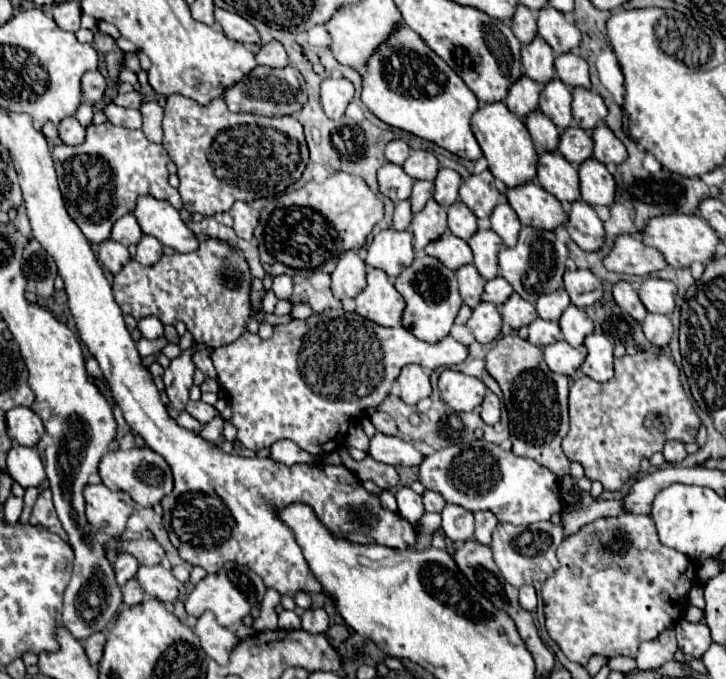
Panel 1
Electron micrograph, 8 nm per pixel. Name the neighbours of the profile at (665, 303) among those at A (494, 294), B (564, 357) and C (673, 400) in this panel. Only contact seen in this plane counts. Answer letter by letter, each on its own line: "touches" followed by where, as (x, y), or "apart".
A: apart
B: apart
C: apart

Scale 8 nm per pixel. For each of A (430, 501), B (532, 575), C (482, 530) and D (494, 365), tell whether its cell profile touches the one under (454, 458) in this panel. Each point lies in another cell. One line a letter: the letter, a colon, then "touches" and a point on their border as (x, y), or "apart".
A: touches (438, 493)
B: touches (523, 525)
C: touches (492, 512)
D: touches (536, 462)

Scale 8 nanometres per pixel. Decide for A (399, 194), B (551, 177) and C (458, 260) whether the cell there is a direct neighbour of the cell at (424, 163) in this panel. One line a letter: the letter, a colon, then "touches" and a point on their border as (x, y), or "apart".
A: touches (407, 174)
B: apart
C: apart

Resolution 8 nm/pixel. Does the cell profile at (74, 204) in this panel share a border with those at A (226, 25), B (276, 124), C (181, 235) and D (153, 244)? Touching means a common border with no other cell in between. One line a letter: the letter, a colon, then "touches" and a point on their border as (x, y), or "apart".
A: apart
B: touches (166, 151)
C: touches (157, 198)
D: apart

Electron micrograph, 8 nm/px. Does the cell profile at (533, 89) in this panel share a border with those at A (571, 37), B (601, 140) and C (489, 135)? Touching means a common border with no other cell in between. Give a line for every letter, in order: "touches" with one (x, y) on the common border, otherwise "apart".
A: apart
B: apart
C: touches (511, 111)

